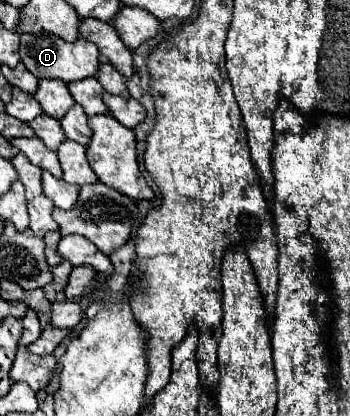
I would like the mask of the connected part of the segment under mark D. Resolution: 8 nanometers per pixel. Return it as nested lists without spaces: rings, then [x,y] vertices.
[[[47,32],[21,34],[21,62],[39,80],[43,78],[57,78],[63,82],[83,80],[97,74],[99,48],[93,42],[87,42],[85,38],[79,38],[77,42],[65,42],[63,38],[47,34]]]

